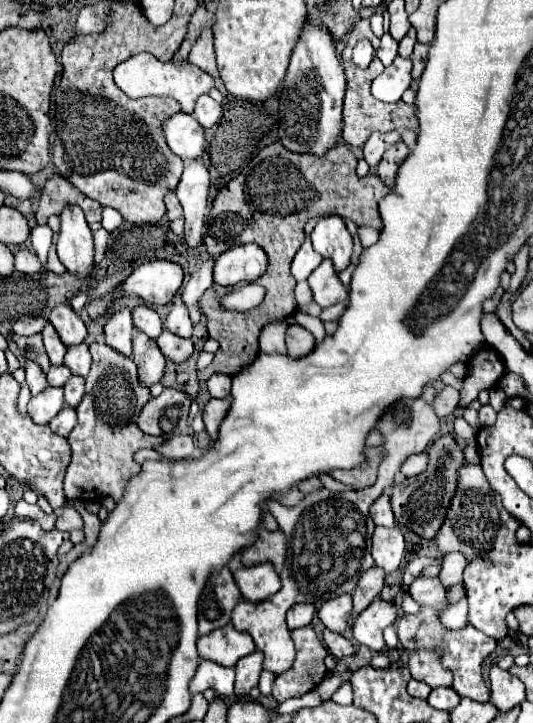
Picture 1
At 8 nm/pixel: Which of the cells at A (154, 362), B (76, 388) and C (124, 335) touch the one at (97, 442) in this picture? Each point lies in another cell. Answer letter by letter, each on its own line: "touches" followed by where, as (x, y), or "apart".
A: touches (137, 373)
B: touches (83, 393)
C: touches (117, 350)

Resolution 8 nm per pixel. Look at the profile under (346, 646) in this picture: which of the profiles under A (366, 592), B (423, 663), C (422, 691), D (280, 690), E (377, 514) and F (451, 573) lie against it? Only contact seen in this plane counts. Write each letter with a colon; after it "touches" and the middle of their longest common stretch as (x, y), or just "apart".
A: apart
B: apart
C: apart
D: touches (326, 647)
E: apart
F: apart

